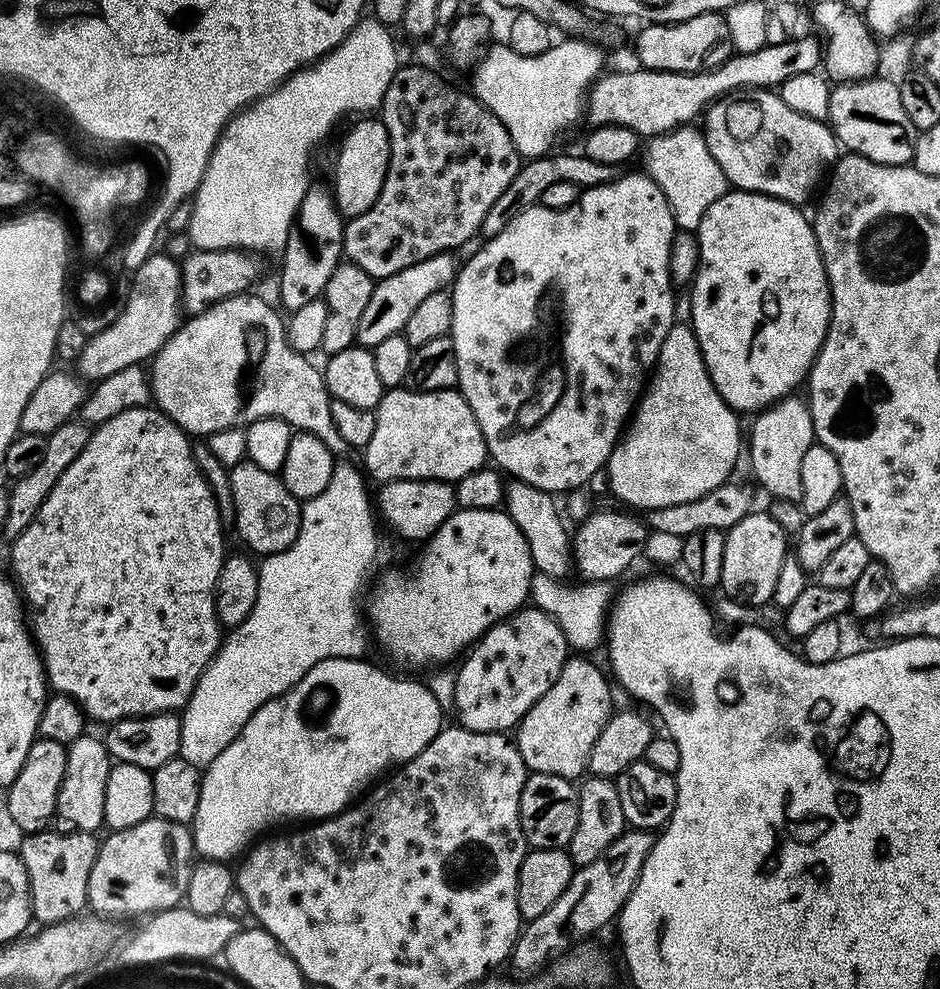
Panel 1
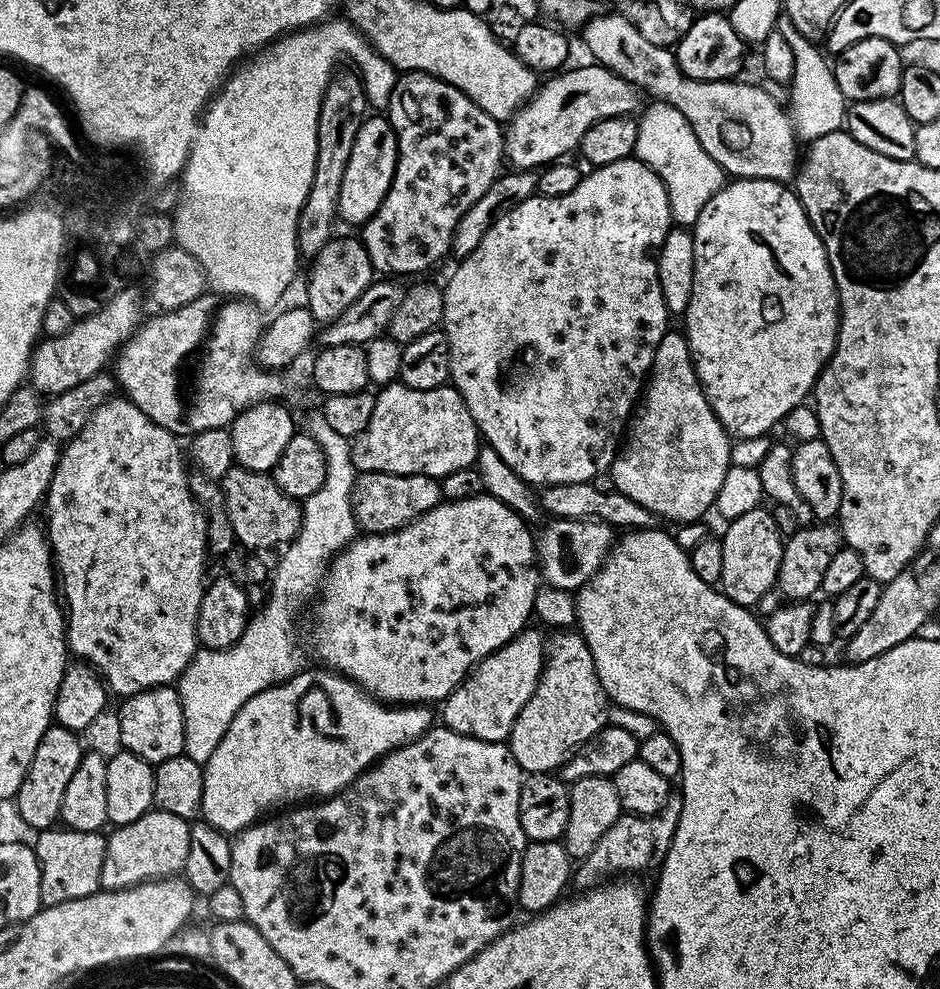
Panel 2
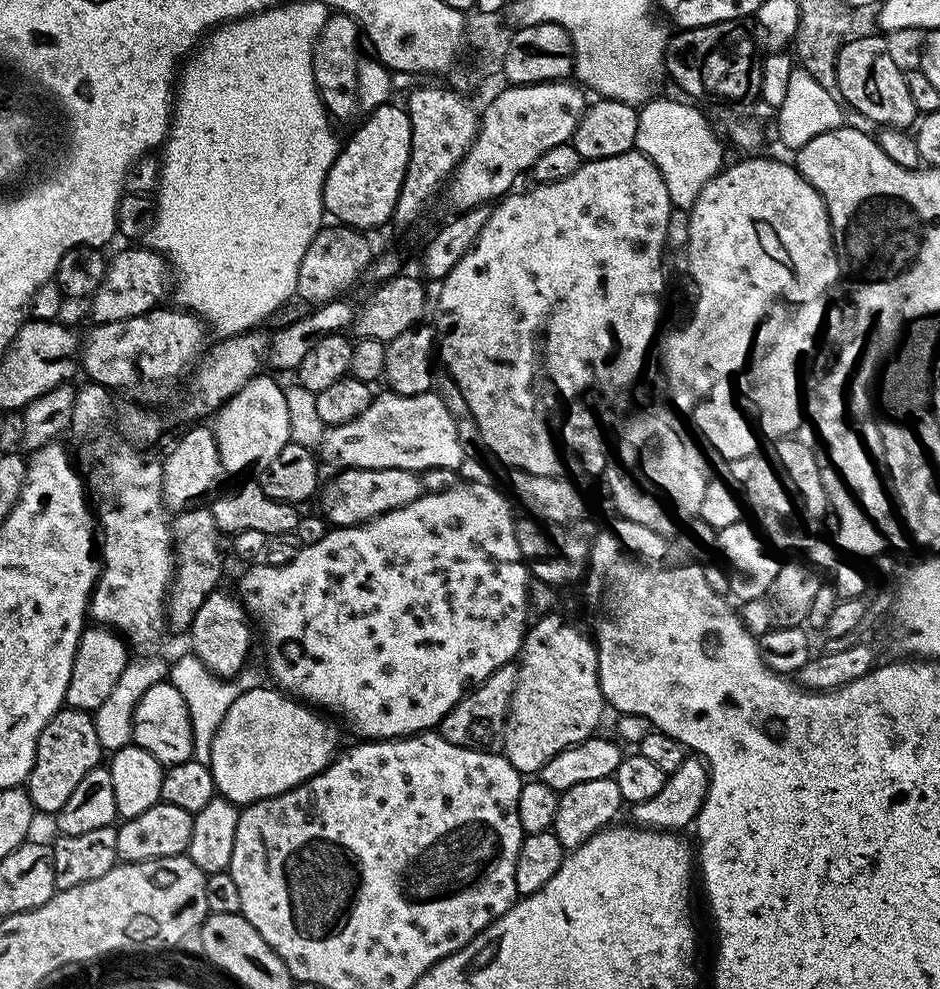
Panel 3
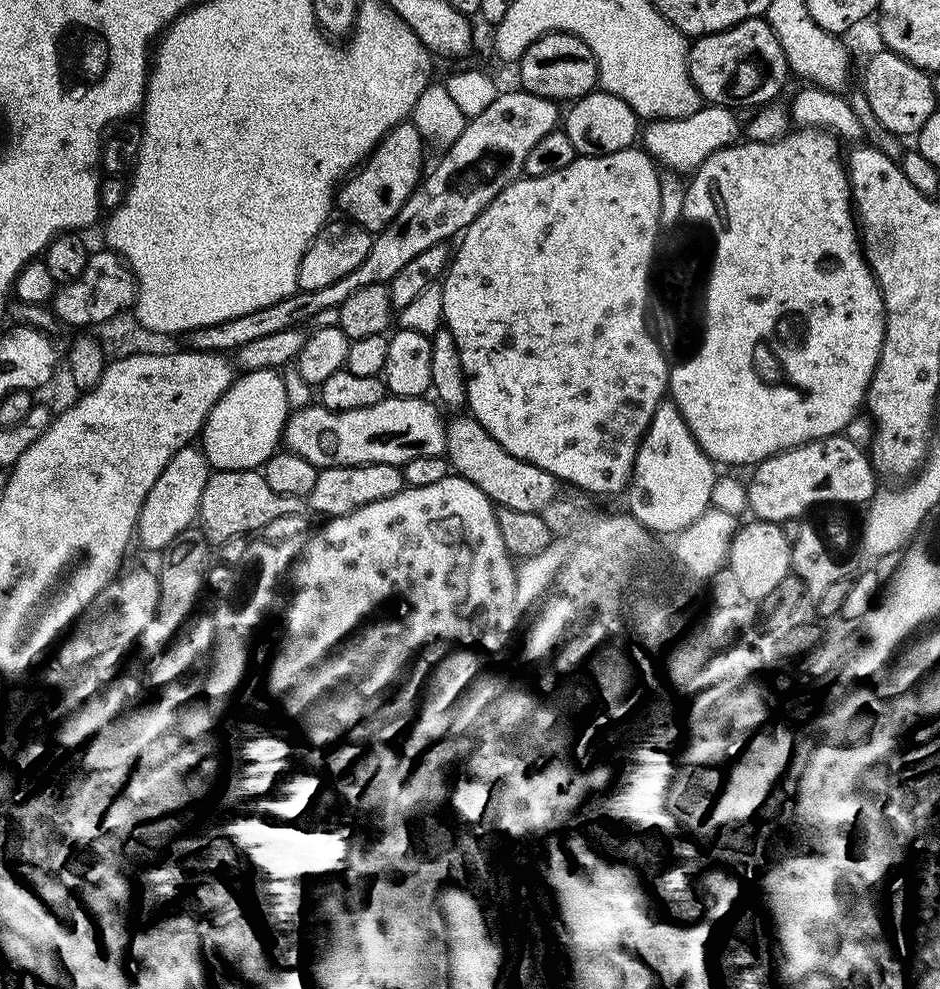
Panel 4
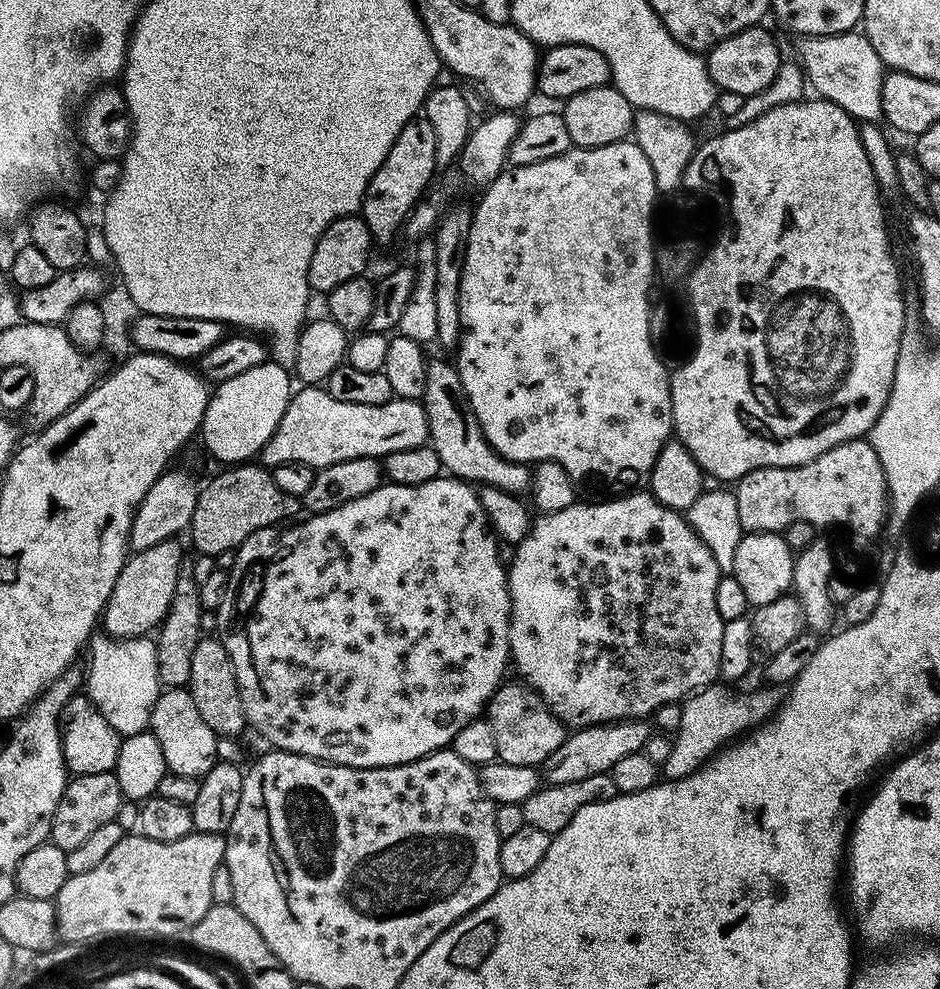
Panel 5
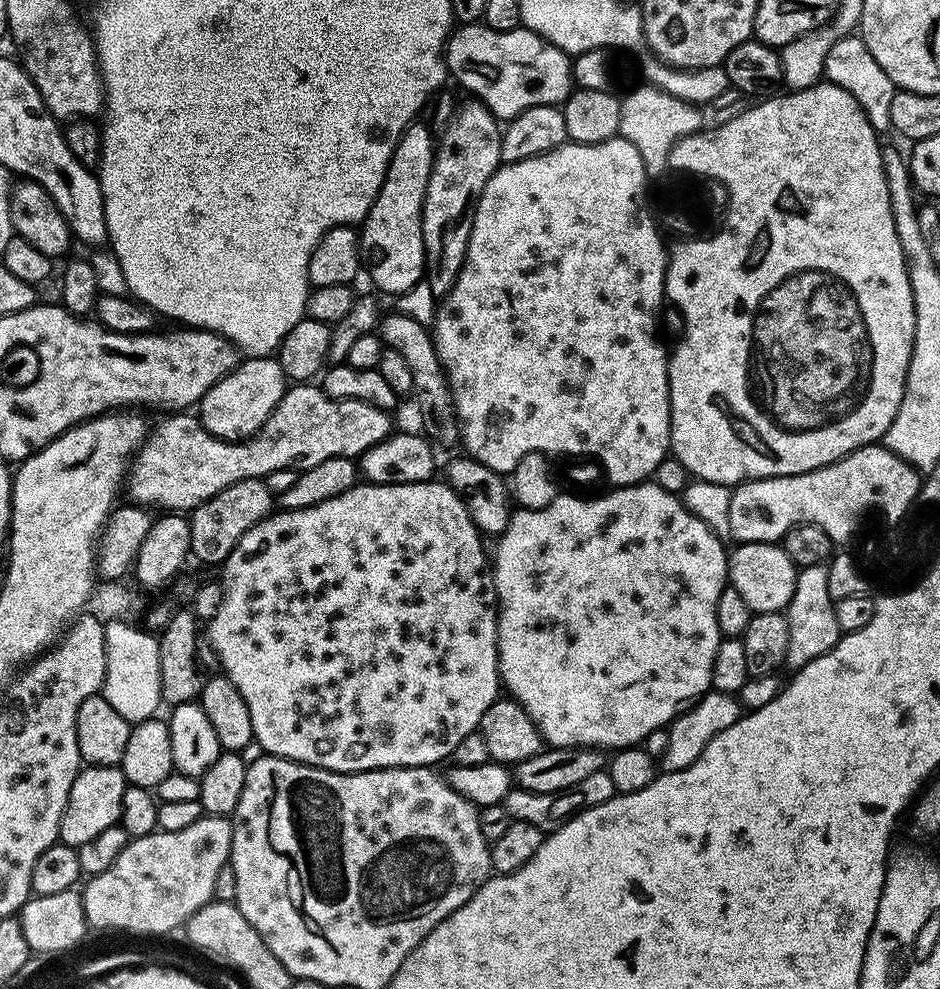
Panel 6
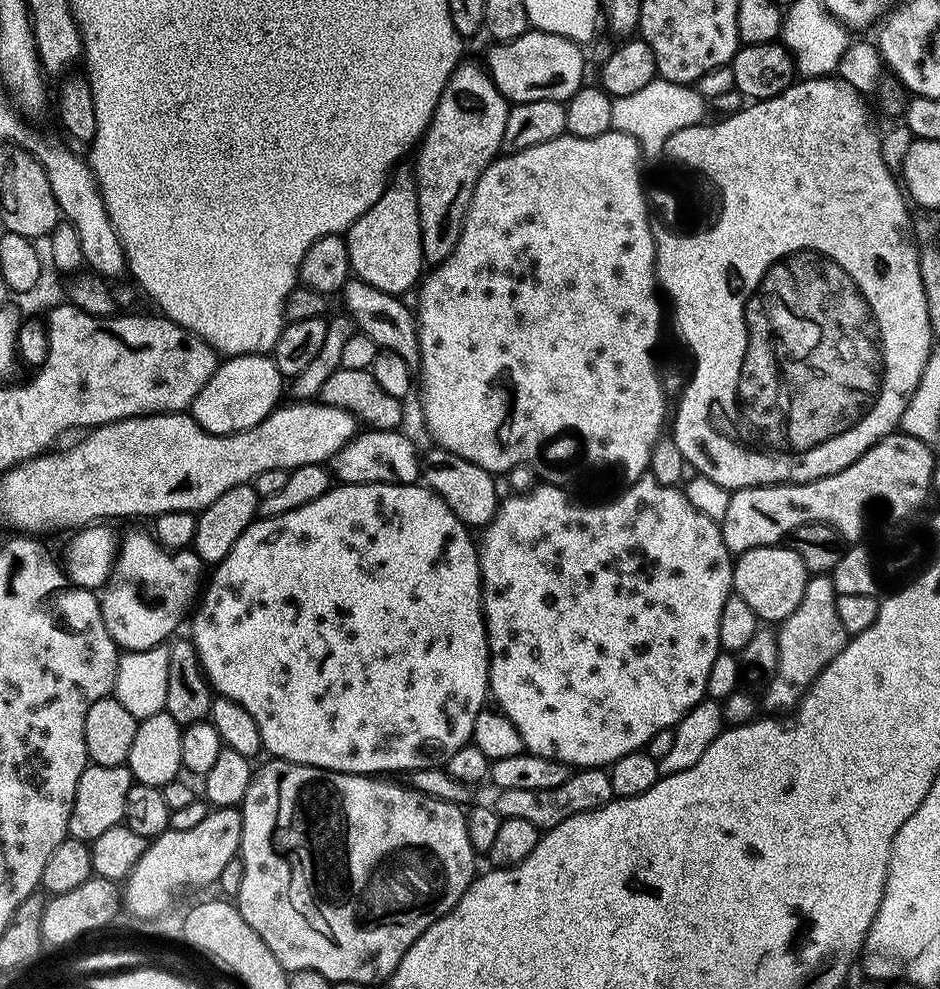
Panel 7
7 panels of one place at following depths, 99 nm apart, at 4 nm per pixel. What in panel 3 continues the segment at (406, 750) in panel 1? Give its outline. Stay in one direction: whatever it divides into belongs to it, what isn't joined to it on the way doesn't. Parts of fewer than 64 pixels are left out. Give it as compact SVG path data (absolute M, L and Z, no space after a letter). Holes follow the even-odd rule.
M272 688L243 689L212 739L210 767L217 793L237 806L297 788L327 767L334 756L332 732L322 717L315 716L320 714L307 703Z

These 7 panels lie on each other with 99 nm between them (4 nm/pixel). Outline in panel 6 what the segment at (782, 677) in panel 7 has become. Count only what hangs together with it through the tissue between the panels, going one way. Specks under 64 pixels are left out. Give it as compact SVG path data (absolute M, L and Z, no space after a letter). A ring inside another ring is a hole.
M827 563L806 565L796 573L794 598L790 598L786 615L790 622L790 646L788 647L789 669L795 670L806 666L814 658L826 654L840 640L842 635L838 626L836 605L830 598L830 590L826 590Z

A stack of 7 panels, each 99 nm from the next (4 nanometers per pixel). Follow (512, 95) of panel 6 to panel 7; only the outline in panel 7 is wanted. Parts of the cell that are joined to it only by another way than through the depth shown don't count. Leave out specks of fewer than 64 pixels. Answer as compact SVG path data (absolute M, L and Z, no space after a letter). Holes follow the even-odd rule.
M531 29L522 38L491 45L486 56L486 70L496 89L509 103L558 101L565 103L583 87L584 56L581 45L561 35Z

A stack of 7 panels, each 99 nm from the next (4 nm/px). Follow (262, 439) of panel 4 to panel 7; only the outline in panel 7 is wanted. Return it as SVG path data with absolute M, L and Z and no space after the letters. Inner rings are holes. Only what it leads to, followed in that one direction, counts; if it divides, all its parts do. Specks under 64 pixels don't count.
M271 355L234 356L225 359L223 362L217 363L216 372L210 378L210 382L206 382L206 386L202 386L202 390L194 398L190 415L205 430L216 436L229 436L232 432L253 428L258 426L258 422L265 420L272 413L273 408L281 403L280 383L282 383L282 377Z

